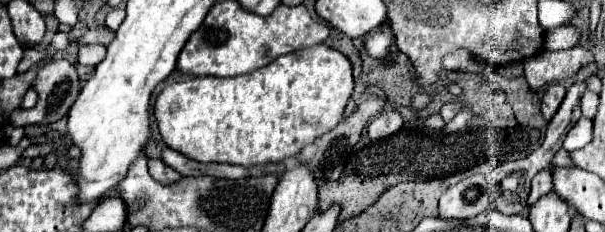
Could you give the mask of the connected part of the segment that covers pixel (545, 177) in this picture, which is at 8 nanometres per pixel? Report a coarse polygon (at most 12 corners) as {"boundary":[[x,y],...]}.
{"boundary":[[549,169],[539,171],[531,183],[527,211],[539,197],[547,195],[551,185]]}

